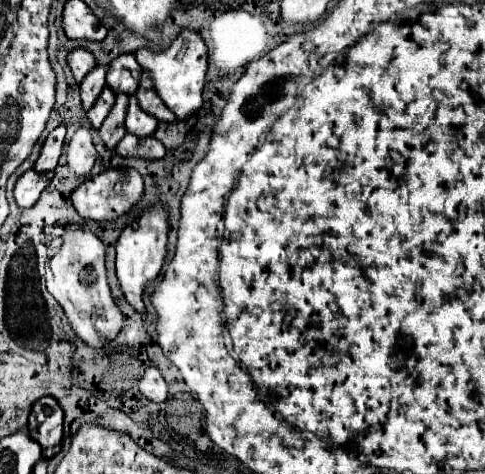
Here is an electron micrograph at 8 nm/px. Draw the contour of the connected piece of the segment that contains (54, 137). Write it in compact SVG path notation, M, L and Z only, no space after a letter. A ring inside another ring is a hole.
M59 125L57 129L53 129L43 147L41 147L41 155L39 159L35 161L35 171L37 173L47 173L47 171L53 171L59 163L59 157L61 157L61 149L63 149L63 139L65 139L65 127Z

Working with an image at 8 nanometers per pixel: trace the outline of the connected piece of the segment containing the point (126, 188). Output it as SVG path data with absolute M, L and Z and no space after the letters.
M107 169L103 173L99 173L97 177L87 179L85 183L81 183L73 193L71 193L71 201L73 207L77 209L77 213L83 219L93 219L93 221L115 221L121 215L127 215L143 197L143 179L135 169L129 169L127 173L119 171L119 169Z

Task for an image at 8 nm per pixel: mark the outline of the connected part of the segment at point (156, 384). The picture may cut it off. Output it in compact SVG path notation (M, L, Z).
M147 367L143 379L139 381L139 391L155 403L167 401L167 383L165 383L163 375L159 373L159 369L155 369L155 367Z

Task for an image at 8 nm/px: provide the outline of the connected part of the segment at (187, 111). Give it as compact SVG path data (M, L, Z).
M183 31L169 49L161 53L153 53L149 49L139 49L135 53L137 63L143 67L145 73L149 73L153 87L161 101L175 113L179 121L189 119L193 113L201 109L203 103L203 85L205 85L205 73L207 73L207 47L203 39L197 33Z

